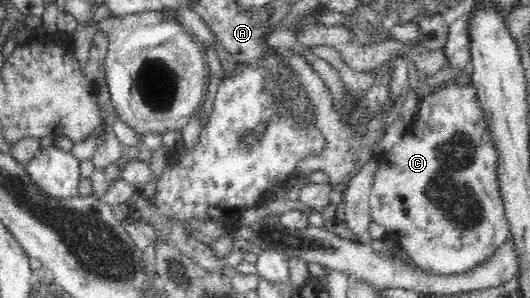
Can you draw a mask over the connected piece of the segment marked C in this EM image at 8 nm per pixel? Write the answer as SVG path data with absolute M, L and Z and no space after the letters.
M455 83L448 86L440 85L424 100L420 101L418 104L418 120L415 121L414 128L408 130L408 134L395 143L389 152L380 157L382 164L378 175L375 177L375 183L372 184L372 192L369 196L372 220L379 224L382 234L392 234L392 238L396 242L400 242L400 248L411 259L413 266L424 270L427 274L448 276L472 271L472 268L476 268L476 266L489 260L511 236L498 180L499 154L496 151L496 142L492 141L492 134L488 131L488 122L486 122L485 115L482 113L477 90L472 84L467 86L459 86Z

